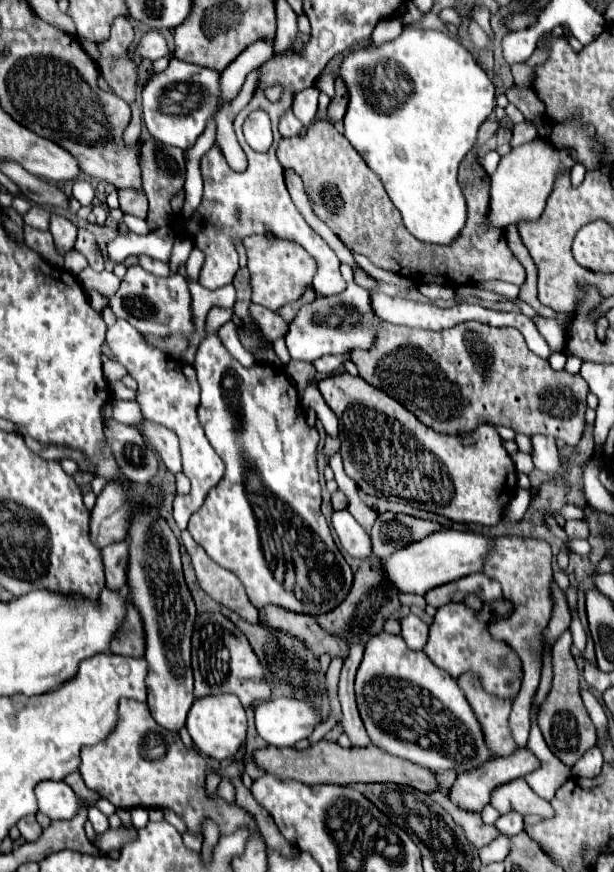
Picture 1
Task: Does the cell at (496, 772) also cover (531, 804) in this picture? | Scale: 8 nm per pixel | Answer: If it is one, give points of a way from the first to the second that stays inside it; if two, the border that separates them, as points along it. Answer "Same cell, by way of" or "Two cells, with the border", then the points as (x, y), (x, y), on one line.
Two cells, with the border (490, 805), (491, 794), (494, 793), (494, 791), (498, 789), (499, 786), (507, 785), (507, 782), (516, 781), (519, 778), (524, 778)

